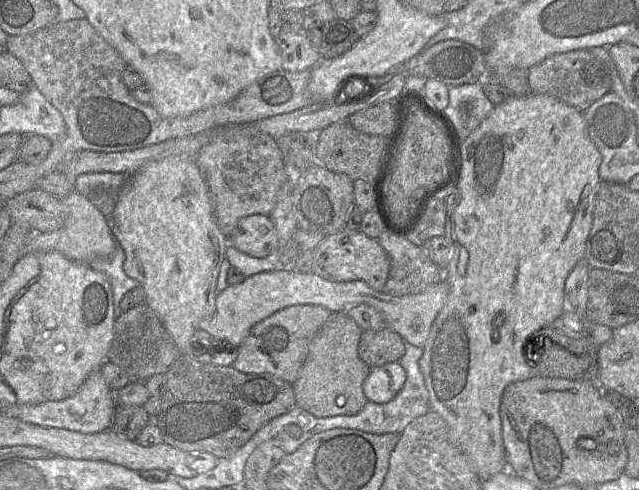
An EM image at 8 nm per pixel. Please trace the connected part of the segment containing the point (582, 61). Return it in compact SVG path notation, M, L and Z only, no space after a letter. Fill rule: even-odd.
M588 49L555 54L532 66L529 84L533 93L553 96L581 112L612 91L609 70Z

